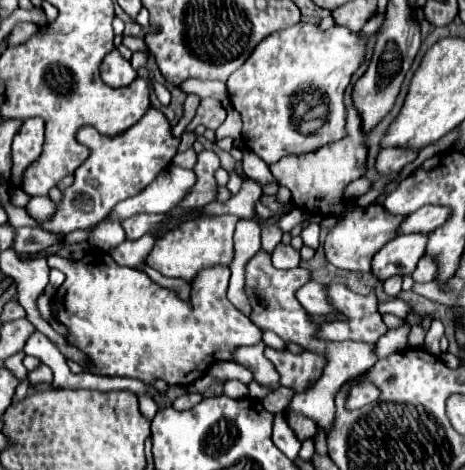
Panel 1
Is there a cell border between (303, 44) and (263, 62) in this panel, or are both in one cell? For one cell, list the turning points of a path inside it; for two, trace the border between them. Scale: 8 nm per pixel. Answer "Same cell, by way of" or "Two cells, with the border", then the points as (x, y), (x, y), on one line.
Same cell, by way of (291, 70), (263, 69)

